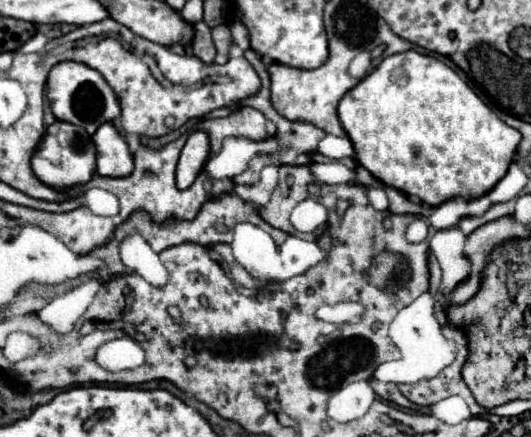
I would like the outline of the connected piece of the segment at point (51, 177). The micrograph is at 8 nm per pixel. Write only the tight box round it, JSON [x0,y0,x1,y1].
[32,120,96,190]

